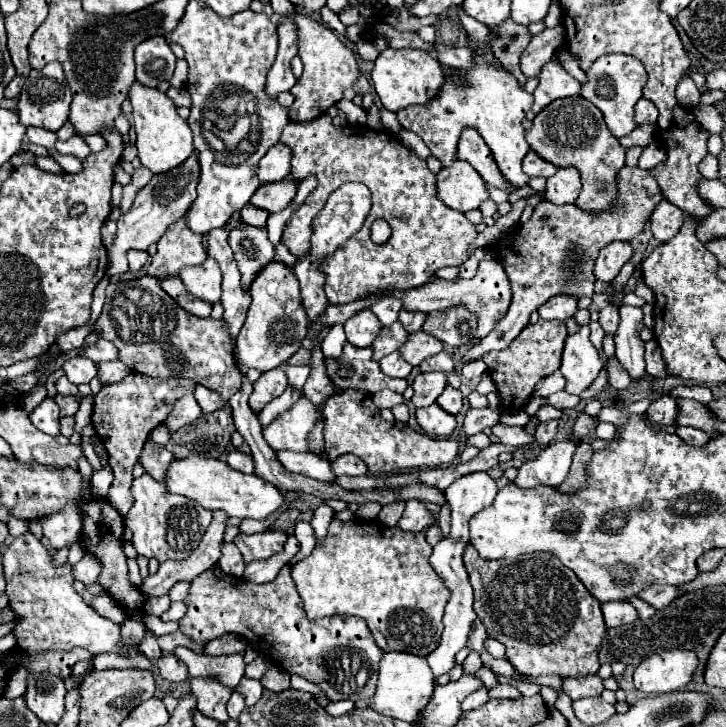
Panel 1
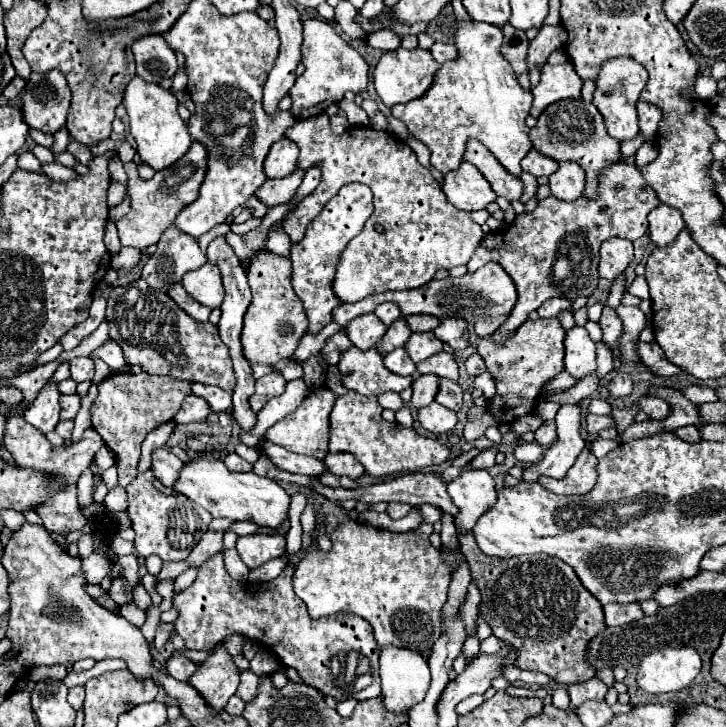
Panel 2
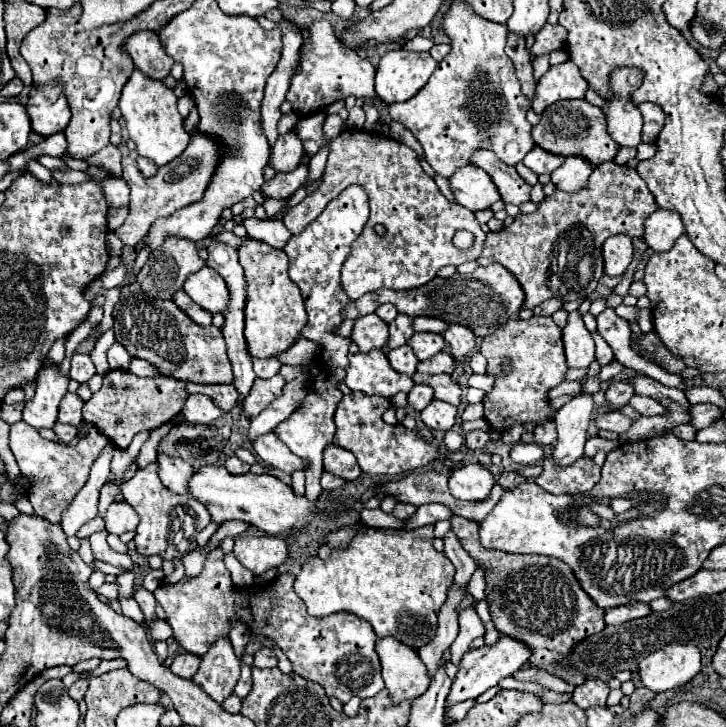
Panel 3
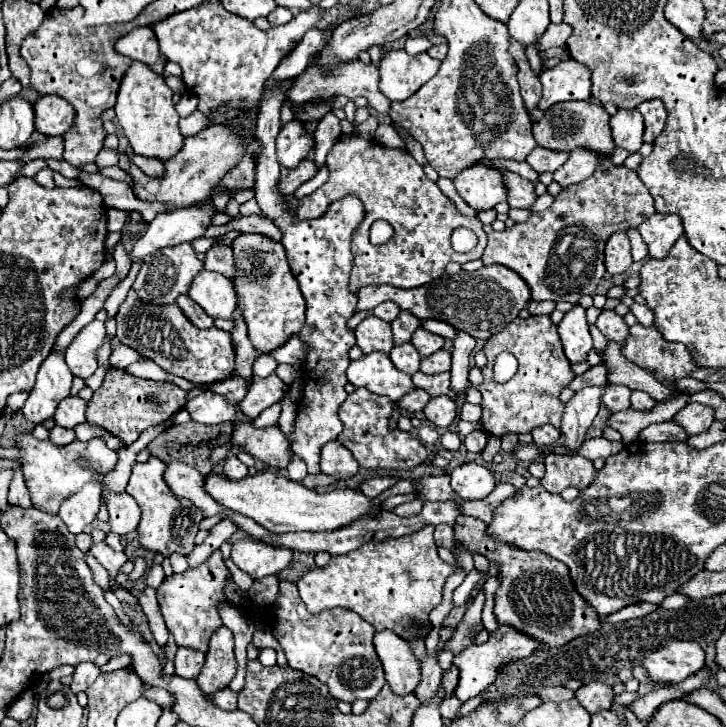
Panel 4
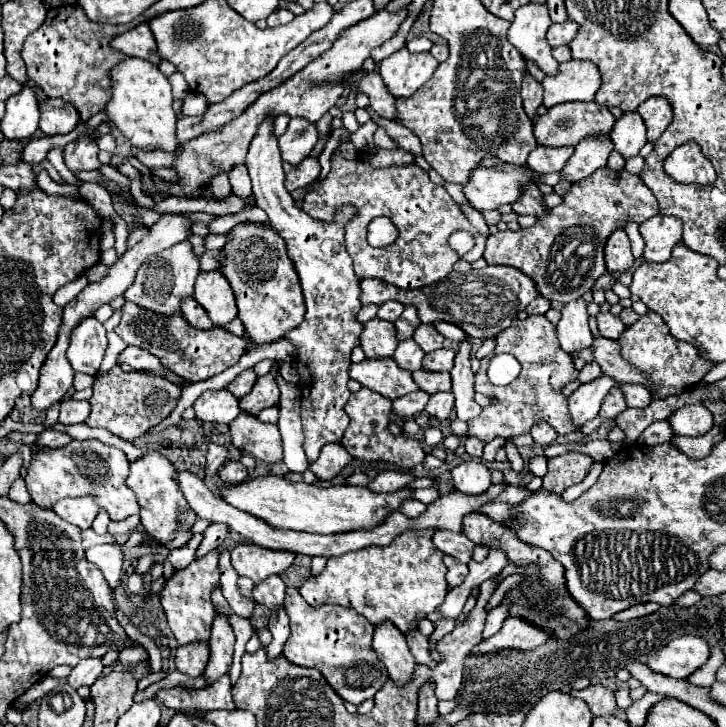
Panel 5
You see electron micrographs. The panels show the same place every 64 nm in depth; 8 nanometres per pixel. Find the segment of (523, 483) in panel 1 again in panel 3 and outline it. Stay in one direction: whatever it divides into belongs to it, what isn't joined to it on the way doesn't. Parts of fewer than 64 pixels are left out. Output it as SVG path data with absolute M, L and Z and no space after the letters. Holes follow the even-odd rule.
M578 394L558 410L554 418L558 442L554 446L552 456L560 466L568 466L584 454L586 430L592 422L594 412L596 412L594 394Z

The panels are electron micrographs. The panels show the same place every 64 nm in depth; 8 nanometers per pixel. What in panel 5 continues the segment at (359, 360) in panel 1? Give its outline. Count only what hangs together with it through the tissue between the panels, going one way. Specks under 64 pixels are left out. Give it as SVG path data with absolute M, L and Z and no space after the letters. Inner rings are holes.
M392 358L370 360L350 366L350 378L358 380L364 388L370 388L390 400L420 390L412 378L412 372L400 368Z

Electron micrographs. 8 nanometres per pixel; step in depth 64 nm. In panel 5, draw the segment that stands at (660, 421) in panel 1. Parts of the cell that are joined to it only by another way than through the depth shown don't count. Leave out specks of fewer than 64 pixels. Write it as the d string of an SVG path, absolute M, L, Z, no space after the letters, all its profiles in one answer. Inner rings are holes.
M622 382L620 384L622 392L624 392L624 398L626 398L626 404L630 408L644 408L652 402L650 398L650 392L642 386L642 384L632 384L632 382Z

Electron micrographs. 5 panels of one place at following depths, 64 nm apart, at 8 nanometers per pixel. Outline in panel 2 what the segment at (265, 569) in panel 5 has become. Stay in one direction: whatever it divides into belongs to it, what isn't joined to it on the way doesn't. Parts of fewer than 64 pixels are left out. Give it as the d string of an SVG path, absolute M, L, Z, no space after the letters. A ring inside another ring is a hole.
M250 534L250 536L238 536L236 550L242 558L242 562L254 570L262 564L280 558L286 552L286 540L282 534Z

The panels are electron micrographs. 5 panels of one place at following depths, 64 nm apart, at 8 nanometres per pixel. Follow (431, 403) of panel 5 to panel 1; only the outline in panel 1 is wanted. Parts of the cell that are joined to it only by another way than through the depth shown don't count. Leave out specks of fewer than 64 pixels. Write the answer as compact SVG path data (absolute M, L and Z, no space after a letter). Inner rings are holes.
M438 404L418 408L416 410L416 420L426 434L436 436L436 438L448 436L456 428L456 418L452 414L448 414L446 410L442 410Z

